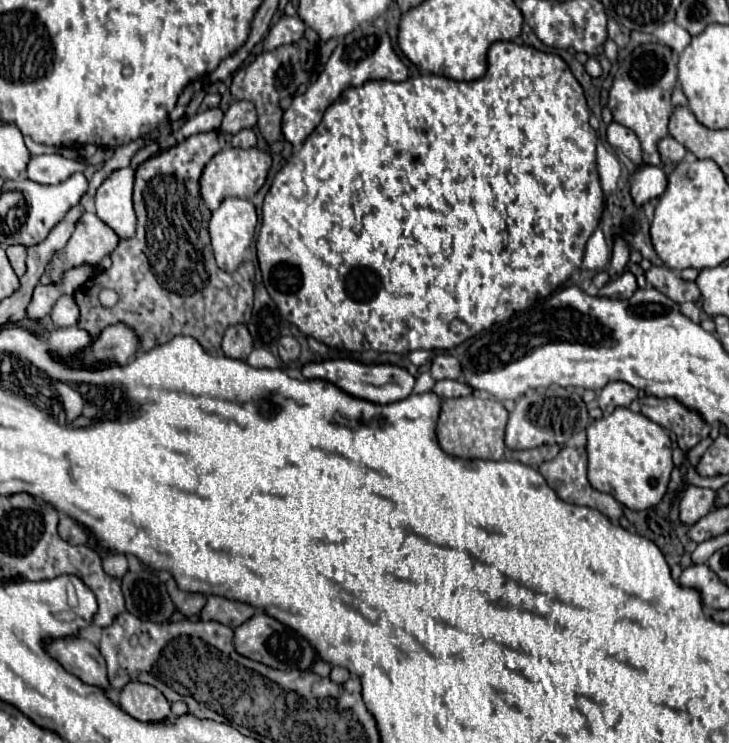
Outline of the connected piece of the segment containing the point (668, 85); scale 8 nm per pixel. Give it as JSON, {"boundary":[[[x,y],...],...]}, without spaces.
{"boundary":[[[650,42],[636,46],[630,54],[620,58],[618,72],[610,88],[608,106],[612,110],[612,116],[618,124],[630,128],[638,136],[644,152],[644,164],[648,166],[660,166],[656,144],[668,134],[668,120],[674,112],[670,98],[672,90],[676,88],[676,74],[678,72],[674,52],[664,44]]]}

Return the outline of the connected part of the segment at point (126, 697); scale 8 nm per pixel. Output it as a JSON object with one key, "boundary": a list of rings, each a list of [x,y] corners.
{"boundary":[[[128,682],[120,690],[120,706],[142,722],[160,722],[172,716],[170,702],[164,698],[164,694],[158,688],[142,682]]]}

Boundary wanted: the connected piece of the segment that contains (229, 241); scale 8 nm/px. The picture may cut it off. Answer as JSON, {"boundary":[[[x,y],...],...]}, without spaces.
{"boundary":[[[226,198],[218,210],[212,212],[210,218],[210,240],[212,240],[212,250],[214,250],[214,258],[218,268],[226,270],[226,272],[234,272],[242,260],[244,260],[244,252],[250,246],[254,232],[256,232],[256,208],[250,200],[244,198]]]}

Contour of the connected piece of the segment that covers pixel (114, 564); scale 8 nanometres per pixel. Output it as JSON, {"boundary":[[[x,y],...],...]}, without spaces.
{"boundary":[[[110,552],[104,560],[102,560],[102,564],[104,564],[104,570],[106,570],[106,574],[110,574],[112,578],[122,578],[122,574],[126,574],[126,570],[128,570],[128,562],[126,562],[126,556],[122,556],[122,554],[114,554],[114,552]]]}

